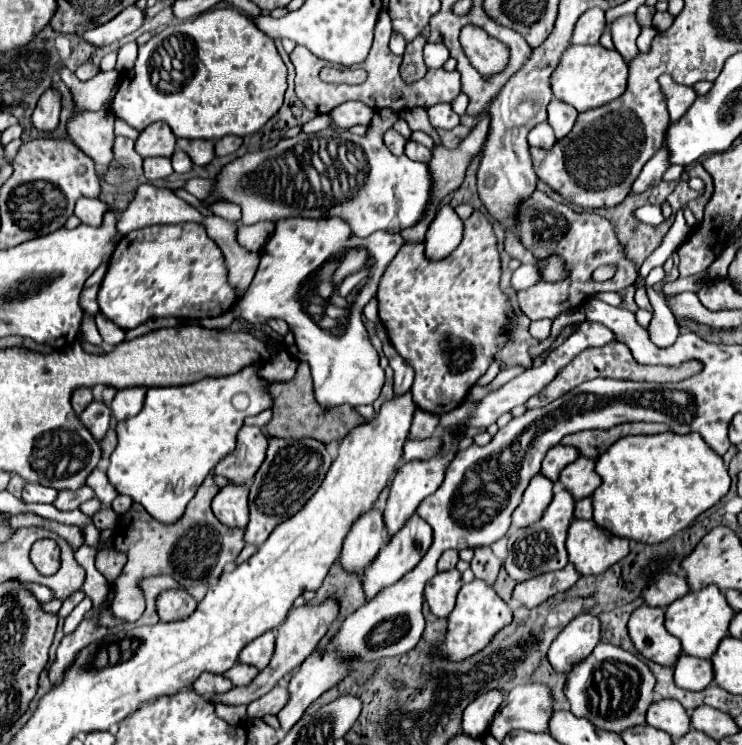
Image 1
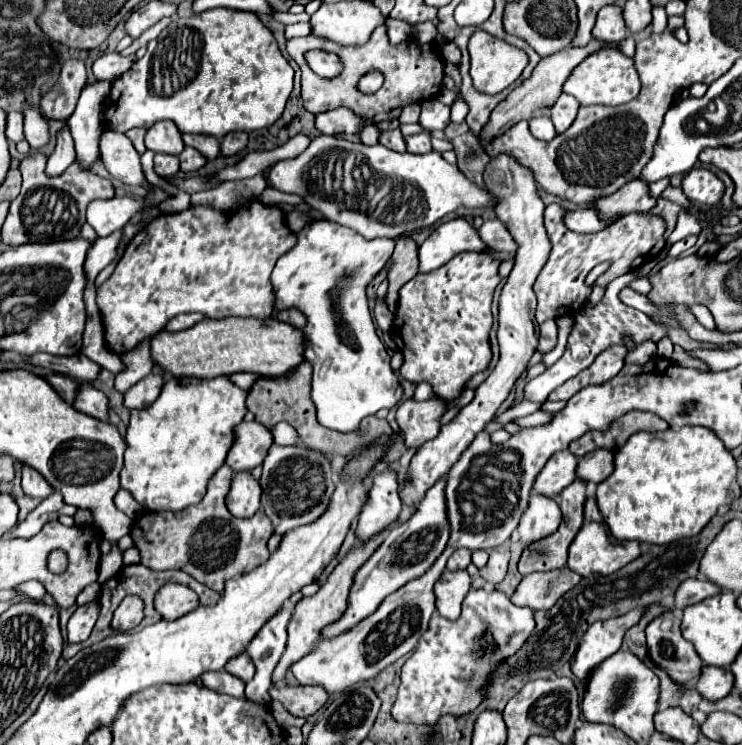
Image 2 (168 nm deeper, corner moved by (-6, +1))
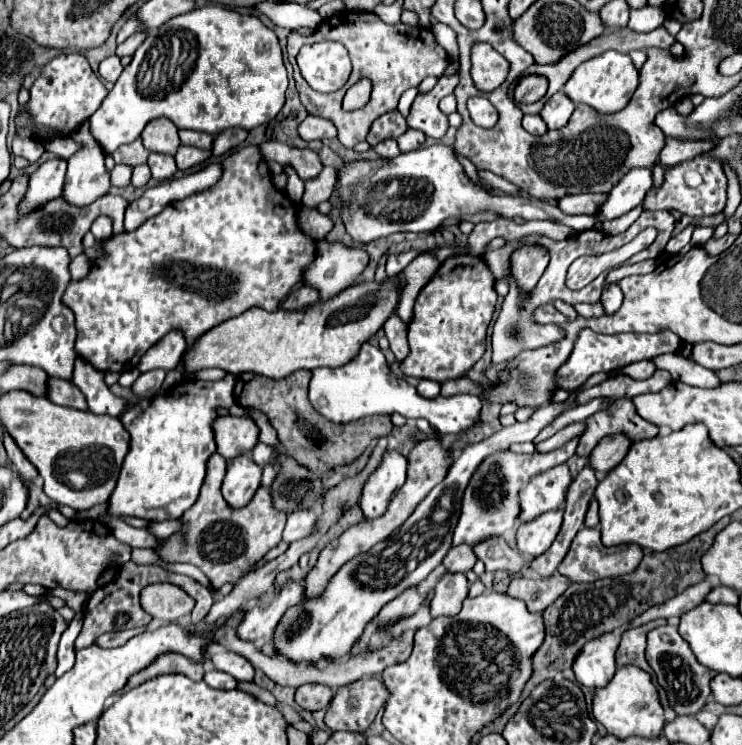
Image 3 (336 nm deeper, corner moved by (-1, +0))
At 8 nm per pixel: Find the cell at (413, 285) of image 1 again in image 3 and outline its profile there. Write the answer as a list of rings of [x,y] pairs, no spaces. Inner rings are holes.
[[[481,256],[447,258],[417,294],[413,320],[407,324],[409,356],[401,362],[401,372],[439,384],[463,378],[485,352],[485,332],[497,302],[493,284],[495,276]]]

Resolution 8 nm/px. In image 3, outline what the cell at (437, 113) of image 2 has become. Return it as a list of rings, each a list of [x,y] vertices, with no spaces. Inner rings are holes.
[[[457,74],[451,78],[439,78],[439,82],[431,92],[423,96],[419,94],[407,116],[409,128],[421,130],[429,138],[443,138],[449,124],[447,124],[447,116],[439,110],[439,100],[451,94],[455,86],[457,86]]]

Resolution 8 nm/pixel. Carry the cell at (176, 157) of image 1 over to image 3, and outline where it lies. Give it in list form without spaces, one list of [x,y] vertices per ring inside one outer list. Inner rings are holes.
[[[179,146],[175,160],[177,160],[179,170],[189,170],[189,168],[205,162],[209,156],[211,156],[209,150],[201,150],[201,148],[193,148],[193,146]]]

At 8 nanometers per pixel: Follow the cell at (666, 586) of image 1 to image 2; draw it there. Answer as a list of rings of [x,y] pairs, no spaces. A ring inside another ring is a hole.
[[[686,579],[678,591],[676,591],[676,607],[684,609],[686,605],[700,603],[702,599],[708,599],[712,595],[722,593],[722,587],[718,587],[712,581],[702,581],[702,579]]]

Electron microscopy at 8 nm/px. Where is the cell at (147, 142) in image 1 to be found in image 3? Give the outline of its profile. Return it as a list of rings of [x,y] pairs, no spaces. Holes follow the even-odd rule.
[[[157,118],[145,126],[141,132],[143,146],[149,152],[159,152],[159,154],[175,154],[179,148],[179,136],[177,128],[171,124],[171,120]]]

